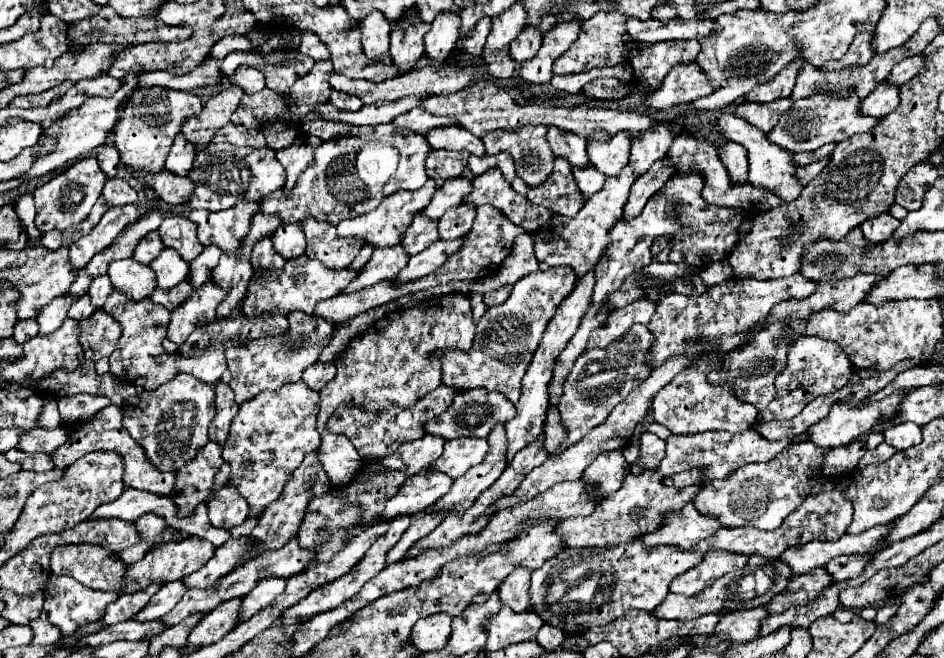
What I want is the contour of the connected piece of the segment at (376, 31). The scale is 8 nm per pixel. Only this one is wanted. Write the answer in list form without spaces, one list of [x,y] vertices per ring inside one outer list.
[[[373,11],[359,23],[359,27],[365,55],[373,61],[383,59],[389,51],[389,35],[391,35],[391,23],[385,19],[385,15],[381,11]]]

